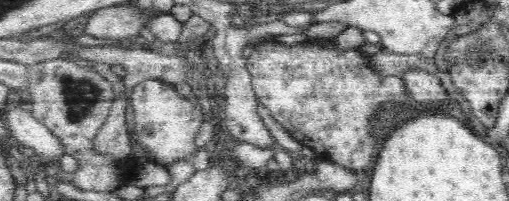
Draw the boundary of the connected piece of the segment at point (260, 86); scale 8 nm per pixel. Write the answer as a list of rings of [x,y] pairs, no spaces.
[[[268,41],[256,45],[253,52],[245,59],[247,72],[251,75],[251,86],[256,99],[265,106],[272,117],[278,118],[284,129],[305,146],[309,153],[330,158],[330,161],[349,166],[349,169],[363,172],[364,167],[372,161],[376,147],[374,137],[374,113],[386,105],[406,107],[412,102],[405,80],[398,76],[384,77],[370,68],[370,59],[360,51],[338,51],[332,45],[320,49],[318,45],[286,45]]]

